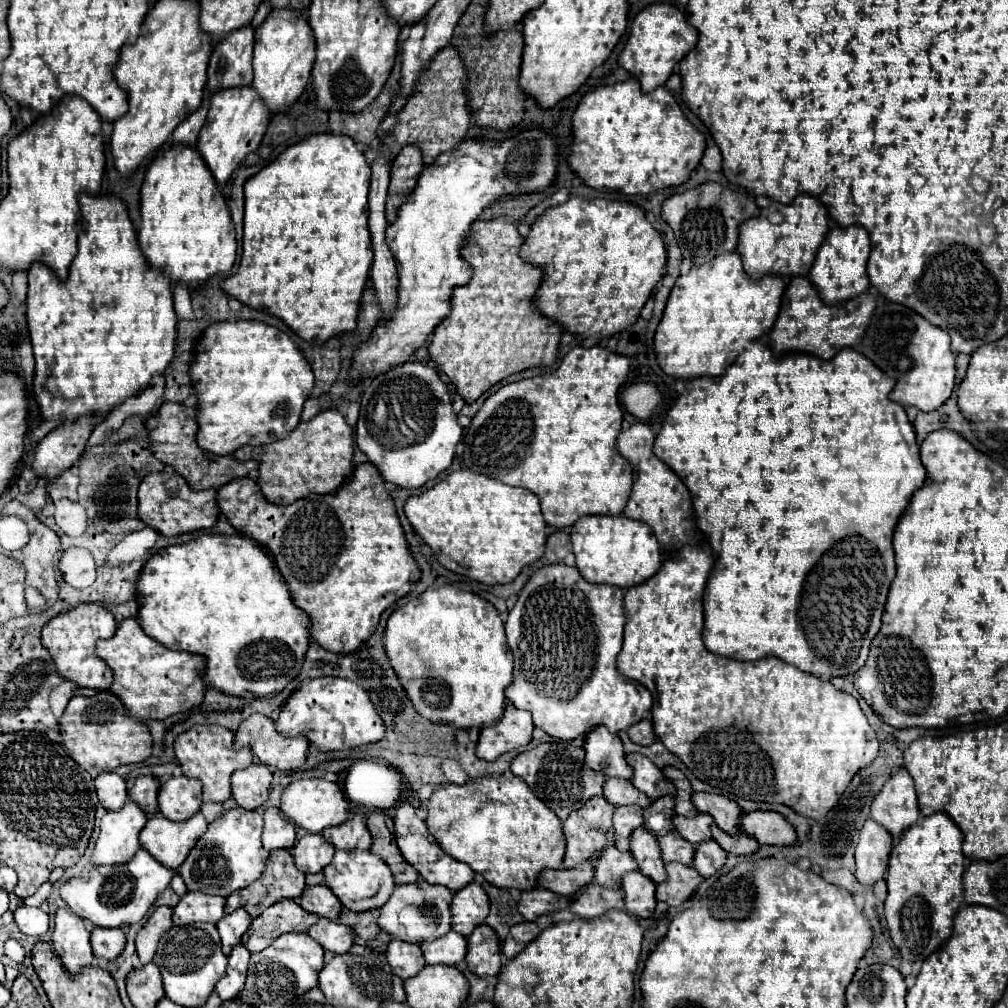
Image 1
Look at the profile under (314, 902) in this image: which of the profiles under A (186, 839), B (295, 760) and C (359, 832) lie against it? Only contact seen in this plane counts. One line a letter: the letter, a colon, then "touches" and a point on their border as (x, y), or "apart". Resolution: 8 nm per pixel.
A: apart
B: apart
C: apart

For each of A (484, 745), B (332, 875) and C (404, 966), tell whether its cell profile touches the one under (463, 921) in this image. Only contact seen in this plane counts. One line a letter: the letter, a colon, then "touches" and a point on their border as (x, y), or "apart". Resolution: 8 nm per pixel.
A: apart
B: apart
C: apart

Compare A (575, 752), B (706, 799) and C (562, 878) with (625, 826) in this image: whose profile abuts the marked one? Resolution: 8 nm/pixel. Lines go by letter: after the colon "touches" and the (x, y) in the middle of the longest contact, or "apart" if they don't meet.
A: apart
B: apart
C: apart

